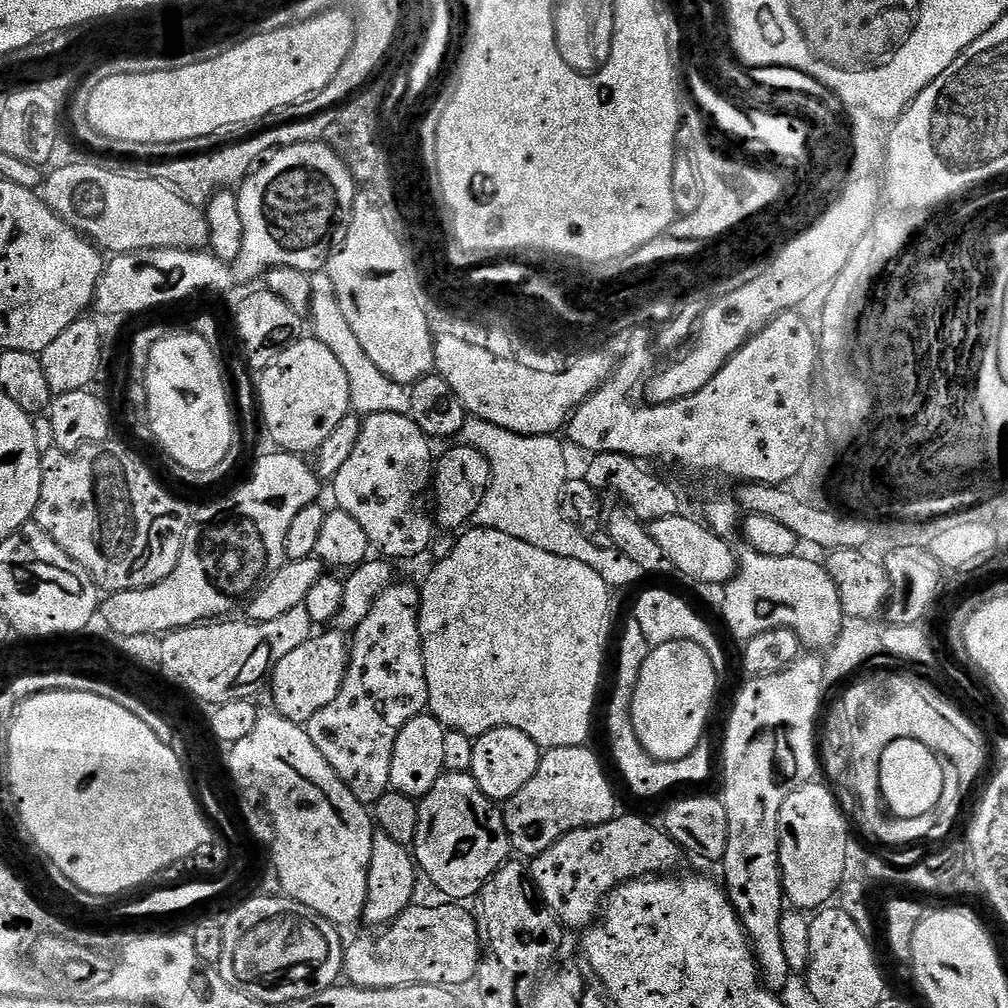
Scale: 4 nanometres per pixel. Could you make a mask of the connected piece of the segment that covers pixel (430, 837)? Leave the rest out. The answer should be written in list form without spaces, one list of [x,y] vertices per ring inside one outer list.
[[[445,772],[434,786],[419,801],[418,834],[414,855],[419,871],[432,879],[432,884],[441,892],[441,897],[452,902],[468,902],[479,897],[482,886],[510,858],[512,840],[508,837],[501,805],[486,798],[472,775],[466,772]]]

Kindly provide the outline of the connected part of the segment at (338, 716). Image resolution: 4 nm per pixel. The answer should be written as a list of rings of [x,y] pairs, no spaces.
[[[393,582],[374,602],[370,614],[366,614],[366,618],[362,618],[362,622],[355,632],[351,633],[348,669],[346,678],[342,682],[342,690],[338,690],[338,698],[334,698],[334,702],[330,702],[330,706],[318,710],[318,714],[314,714],[314,718],[308,720],[306,727],[310,738],[318,746],[318,750],[322,750],[322,758],[326,758],[326,762],[330,762],[330,766],[336,771],[338,778],[342,778],[342,782],[354,794],[354,798],[361,800],[365,806],[375,806],[378,798],[382,798],[382,794],[386,794],[390,790],[390,762],[394,762],[394,742],[398,742],[398,734],[402,734],[402,726],[406,726],[406,722],[410,722],[415,716],[421,715],[427,707],[426,662],[424,661],[424,647],[420,633],[420,588],[417,585]]]

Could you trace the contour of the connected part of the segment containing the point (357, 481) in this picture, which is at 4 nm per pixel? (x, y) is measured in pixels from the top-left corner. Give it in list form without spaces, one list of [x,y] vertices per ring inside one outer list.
[[[383,412],[363,417],[362,434],[358,434],[358,446],[344,463],[342,470],[331,477],[332,492],[336,495],[335,507],[350,514],[366,530],[366,538],[381,557],[393,562],[412,560],[420,556],[432,544],[434,512],[430,507],[430,489],[434,484],[434,455],[430,437],[407,414]]]

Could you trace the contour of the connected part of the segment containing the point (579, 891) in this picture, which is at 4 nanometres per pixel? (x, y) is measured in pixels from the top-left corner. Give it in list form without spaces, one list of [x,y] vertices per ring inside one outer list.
[[[617,815],[605,824],[593,828],[579,828],[563,836],[554,846],[531,861],[532,881],[536,883],[539,899],[547,904],[549,910],[560,921],[565,929],[580,928],[587,930],[593,927],[594,921],[601,915],[602,905],[612,895],[612,891],[631,880],[647,878],[657,874],[668,874],[680,864],[682,849],[663,827],[651,824],[640,816]]]

